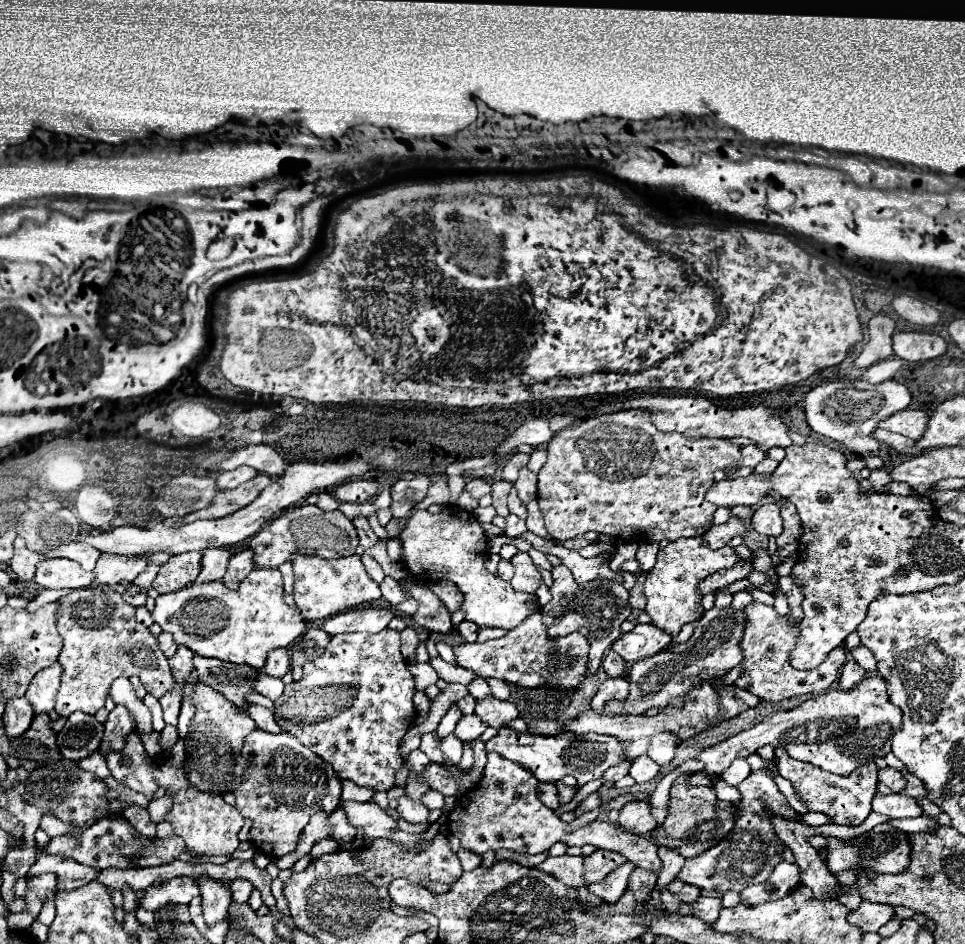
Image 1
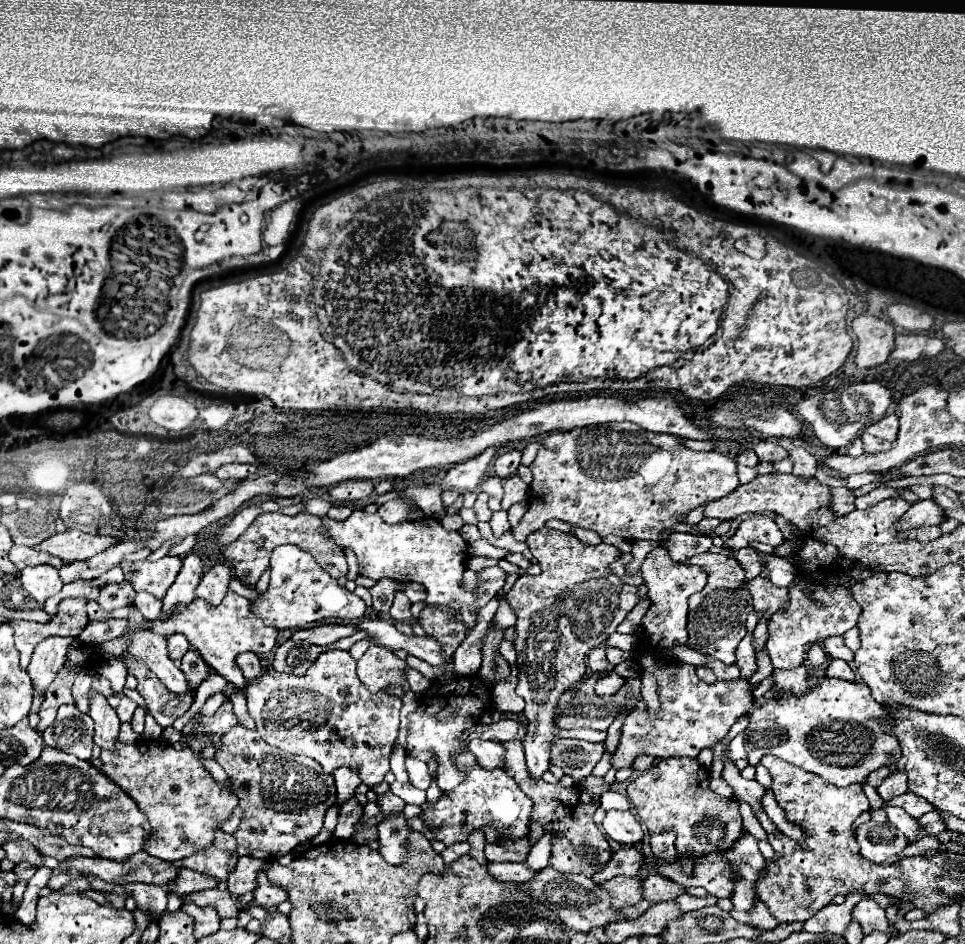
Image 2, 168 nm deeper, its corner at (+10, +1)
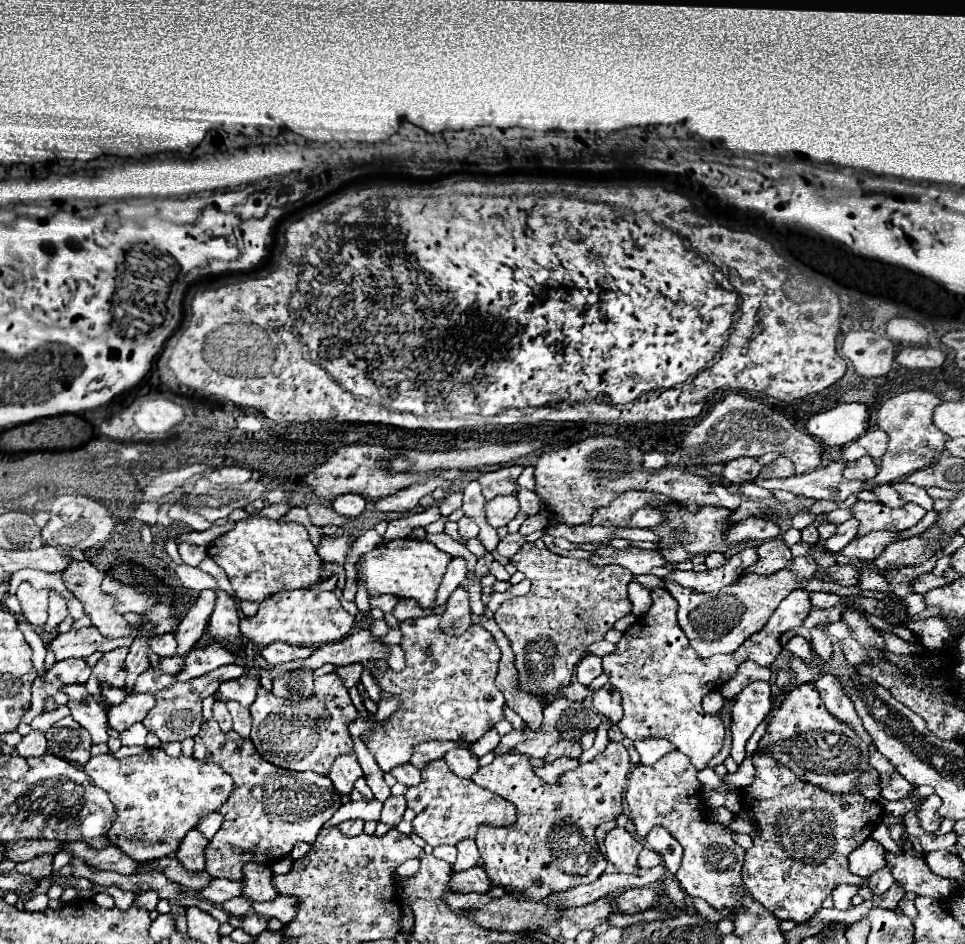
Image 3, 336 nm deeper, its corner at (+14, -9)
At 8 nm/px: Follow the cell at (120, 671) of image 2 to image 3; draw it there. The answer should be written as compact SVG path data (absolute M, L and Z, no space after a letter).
M121 647L104 653L100 662L92 668L92 674L98 678L98 682L104 682L112 688L122 688L126 680L126 670L123 667L129 648Z

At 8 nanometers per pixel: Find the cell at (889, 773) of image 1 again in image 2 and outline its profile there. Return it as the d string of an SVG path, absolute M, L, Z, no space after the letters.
M896 772L894 776L886 778L880 786L878 786L878 794L884 798L884 800L890 800L894 796L900 796L900 794L906 794L908 790L908 776L906 772Z

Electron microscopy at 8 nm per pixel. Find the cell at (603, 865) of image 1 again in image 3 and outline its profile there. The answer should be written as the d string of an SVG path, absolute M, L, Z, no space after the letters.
M612 742L606 750L594 758L594 762L582 764L576 770L570 770L558 778L556 784L546 784L532 772L530 758L518 752L506 752L494 758L492 764L484 766L474 774L474 782L484 786L502 798L510 800L518 808L516 824L510 828L488 828L482 826L478 830L478 850L482 854L482 868L490 874L490 880L496 886L506 886L514 896L528 896L528 898L546 898L552 892L562 892L580 884L590 884L600 878L606 870L606 858L602 856L594 830L598 824L606 820L614 820L622 812L622 792L626 788L626 774L630 772L630 756L628 750L620 742Z

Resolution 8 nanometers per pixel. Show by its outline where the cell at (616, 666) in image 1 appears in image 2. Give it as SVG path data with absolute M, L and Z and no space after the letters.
M598 646L594 648L588 656L586 656L586 666L590 672L598 674L598 672L606 672L608 670L608 660L606 660L606 648Z

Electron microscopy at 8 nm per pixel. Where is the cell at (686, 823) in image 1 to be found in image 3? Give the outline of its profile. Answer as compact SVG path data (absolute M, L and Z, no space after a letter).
M678 750L668 752L654 766L636 766L630 772L626 788L630 818L640 838L646 838L654 826L664 826L682 844L684 858L676 878L680 880L680 886L686 894L704 898L716 910L740 906L738 896L732 896L732 888L742 884L740 870L746 850L734 842L734 830L722 826L720 822L706 820L702 810L702 784L698 782L696 774L698 770Z

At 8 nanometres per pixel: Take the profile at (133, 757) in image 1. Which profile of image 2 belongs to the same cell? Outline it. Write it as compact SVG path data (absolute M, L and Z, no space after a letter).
M94 690L88 692L88 700L90 700L88 714L94 720L94 742L102 750L116 750L114 744L118 740L118 728L120 728L116 712L106 702L106 698Z

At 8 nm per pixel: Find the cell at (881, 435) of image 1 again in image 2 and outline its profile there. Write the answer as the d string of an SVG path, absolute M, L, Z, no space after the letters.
M862 434L862 442L864 442L864 452L866 454L878 454L878 452L884 452L888 450L892 444L890 442L884 442L884 440L874 440L874 436L870 434Z

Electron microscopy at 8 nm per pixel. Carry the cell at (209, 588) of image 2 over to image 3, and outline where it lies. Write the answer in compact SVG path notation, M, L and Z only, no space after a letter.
M202 590L196 602L188 608L186 616L176 628L176 640L178 640L178 654L184 656L190 652L190 648L204 636L208 618L214 610L216 602L216 592L214 590Z

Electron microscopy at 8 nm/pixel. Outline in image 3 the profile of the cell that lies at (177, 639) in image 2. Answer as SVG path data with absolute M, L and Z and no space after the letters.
M168 632L168 634L162 634L162 636L154 636L152 642L150 642L150 646L152 646L154 654L158 654L160 658L166 658L166 656L176 654L178 642L176 642L174 632Z

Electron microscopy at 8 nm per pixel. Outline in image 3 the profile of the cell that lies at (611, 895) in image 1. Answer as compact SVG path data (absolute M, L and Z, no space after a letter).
M644 848L638 856L638 868L652 868L652 866L658 866L662 862L660 854L656 854L654 850L648 850Z

